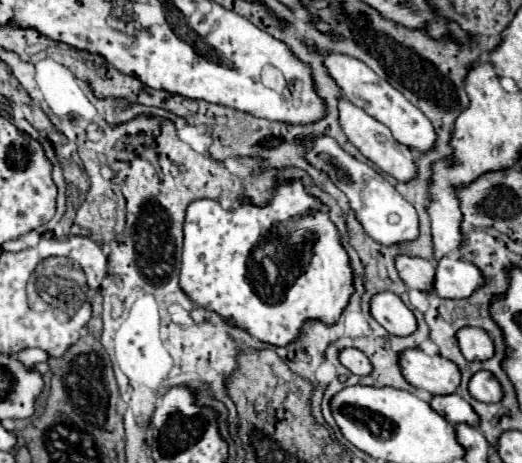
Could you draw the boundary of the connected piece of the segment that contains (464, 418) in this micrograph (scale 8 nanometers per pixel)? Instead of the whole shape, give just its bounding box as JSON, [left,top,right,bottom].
[429,394,477,426]

